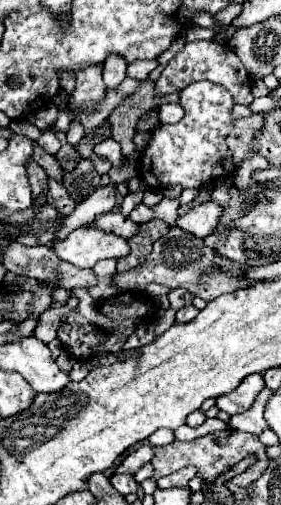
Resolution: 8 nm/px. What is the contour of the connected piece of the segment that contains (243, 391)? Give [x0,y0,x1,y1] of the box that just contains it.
[216,374,264,416]

